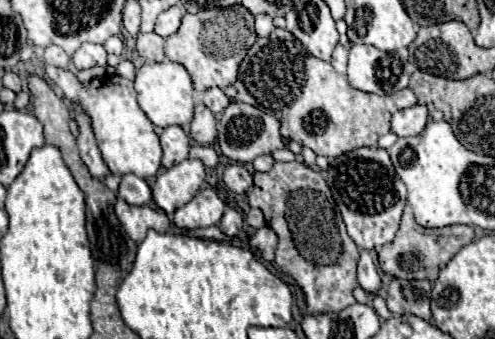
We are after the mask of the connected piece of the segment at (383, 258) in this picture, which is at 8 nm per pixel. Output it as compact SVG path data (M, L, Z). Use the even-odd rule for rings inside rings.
M407 204L403 210L403 220L401 220L401 228L397 232L397 236L393 238L393 242L385 244L379 248L379 266L385 274L393 276L393 278L403 278L403 280L429 280L435 282L439 276L439 270L469 242L473 242L475 234L471 226L447 226L447 228L439 228L435 230L435 234L431 234L429 230L425 230L423 226L419 226L413 218L411 206Z

